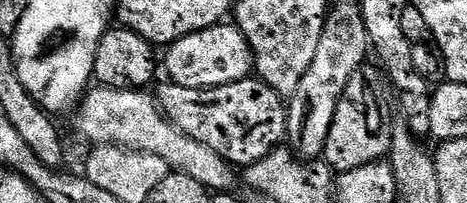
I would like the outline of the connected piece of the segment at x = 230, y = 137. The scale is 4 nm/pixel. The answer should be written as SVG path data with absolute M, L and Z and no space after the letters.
M250 75L230 85L220 85L218 89L202 89L195 96L194 90L183 89L172 83L164 83L155 92L164 114L191 139L219 155L230 166L253 165L261 161L276 147L287 133L287 105L281 96L265 81Z

